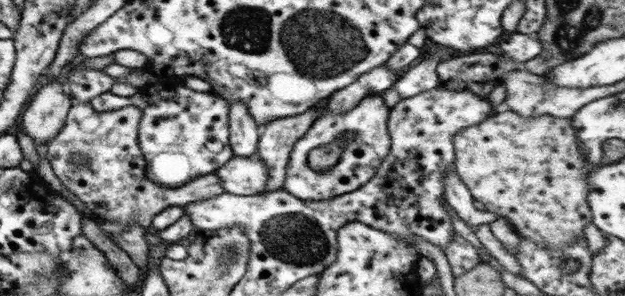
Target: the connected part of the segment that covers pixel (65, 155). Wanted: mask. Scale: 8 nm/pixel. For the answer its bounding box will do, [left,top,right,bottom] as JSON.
[45,103,225,229]

